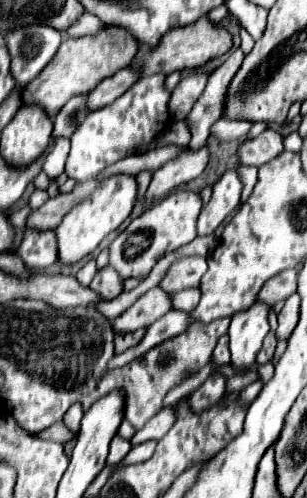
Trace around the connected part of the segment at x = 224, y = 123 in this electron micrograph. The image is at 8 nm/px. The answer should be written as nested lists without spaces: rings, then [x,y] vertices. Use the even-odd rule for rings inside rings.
[[[221,118],[217,120],[213,126],[211,126],[211,136],[217,138],[217,140],[239,140],[239,138],[245,138],[247,132],[251,128],[251,122],[245,122],[245,120],[227,120],[227,118]]]

